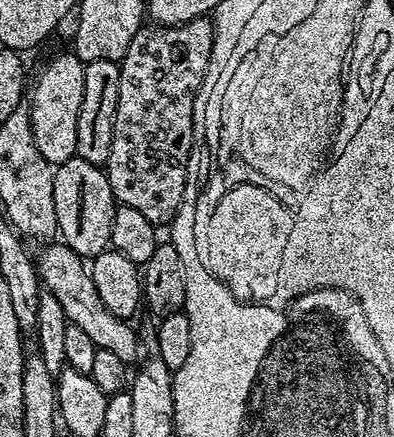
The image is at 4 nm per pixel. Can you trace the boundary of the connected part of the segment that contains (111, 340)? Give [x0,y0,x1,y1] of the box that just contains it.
[35,240,141,364]

